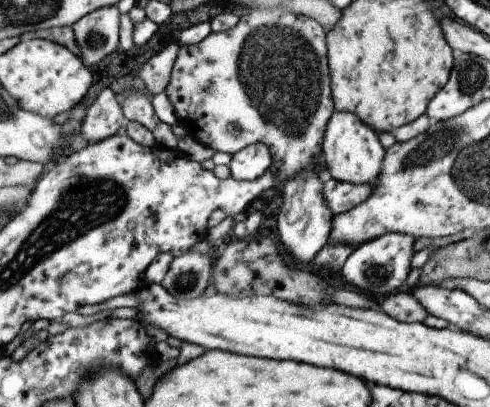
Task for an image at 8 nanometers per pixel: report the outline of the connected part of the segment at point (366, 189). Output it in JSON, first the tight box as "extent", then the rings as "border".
{"extent":[322,177,376,216],"border":[[[324,177],[323,184],[322,197],[333,216],[361,204],[376,186],[375,181],[354,185],[333,180],[331,177]]]}

